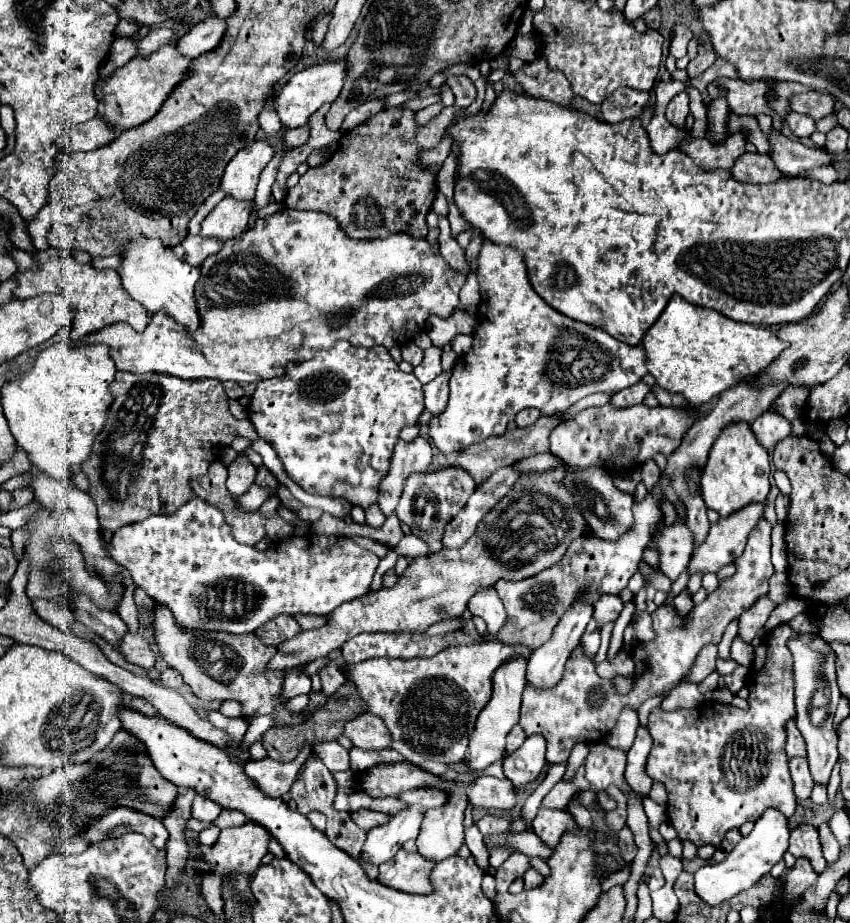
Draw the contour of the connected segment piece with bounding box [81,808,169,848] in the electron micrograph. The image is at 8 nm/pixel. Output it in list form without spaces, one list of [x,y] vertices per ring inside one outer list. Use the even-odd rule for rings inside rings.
[[[111,808],[103,818],[87,826],[81,832],[81,836],[89,842],[97,842],[97,840],[107,840],[107,838],[117,838],[127,832],[143,834],[153,844],[157,844],[157,848],[163,848],[169,840],[169,834],[161,820],[143,812],[133,812],[129,808]]]

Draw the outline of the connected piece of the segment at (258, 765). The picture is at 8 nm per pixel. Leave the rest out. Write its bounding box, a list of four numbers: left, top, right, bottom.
[245,745,311,798]

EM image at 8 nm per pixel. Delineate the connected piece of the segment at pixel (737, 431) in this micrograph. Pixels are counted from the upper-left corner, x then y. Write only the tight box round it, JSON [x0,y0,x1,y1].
[701,424,771,518]

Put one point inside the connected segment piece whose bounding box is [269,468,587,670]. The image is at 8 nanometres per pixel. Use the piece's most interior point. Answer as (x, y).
(512, 543)

